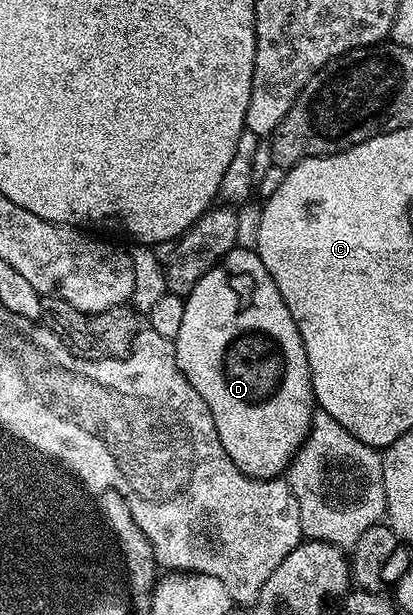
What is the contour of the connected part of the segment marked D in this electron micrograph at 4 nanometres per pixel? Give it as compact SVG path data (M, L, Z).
M251 249L230 251L193 285L185 301L183 324L173 340L175 364L211 410L217 437L240 473L251 479L278 480L311 434L311 374L295 316L289 313L261 257Z

